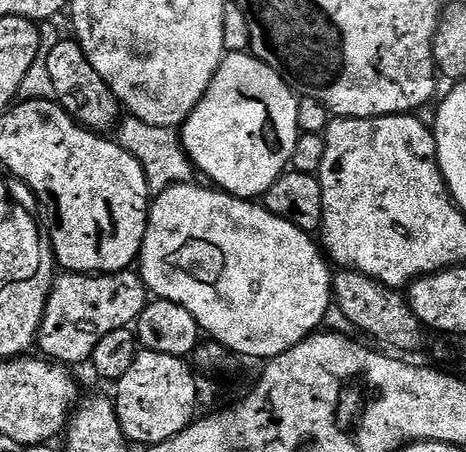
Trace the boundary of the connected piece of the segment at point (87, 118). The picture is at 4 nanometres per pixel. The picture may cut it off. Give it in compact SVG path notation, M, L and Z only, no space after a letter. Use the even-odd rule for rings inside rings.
M74 38L63 39L60 43L53 44L48 51L46 48L45 58L51 90L59 106L64 107L83 127L89 127L96 133L106 132L106 127L116 126L121 104L109 89L109 85L105 85L101 73L97 73L97 69L89 65L85 53Z

